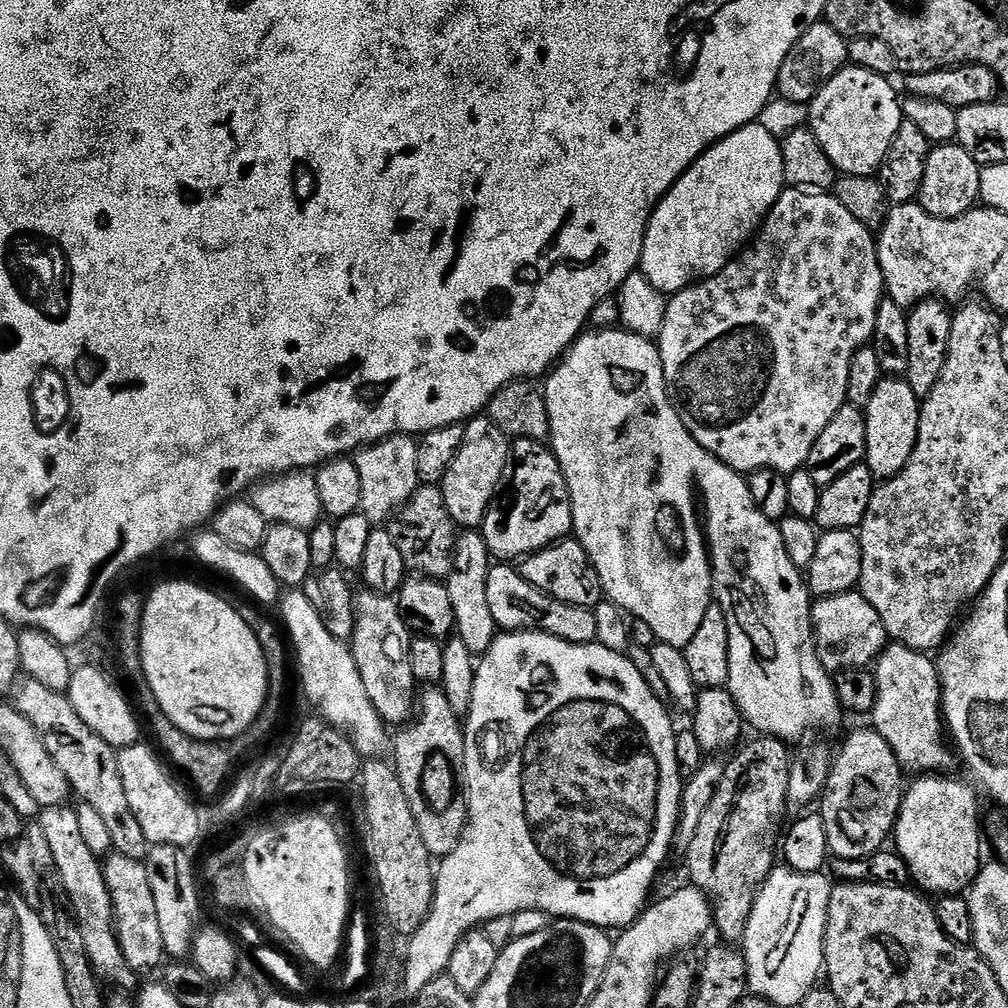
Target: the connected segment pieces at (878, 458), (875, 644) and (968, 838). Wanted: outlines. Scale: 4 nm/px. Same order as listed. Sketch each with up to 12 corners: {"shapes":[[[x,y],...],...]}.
{"shapes":[[[884,378],[865,411],[865,461],[898,475],[918,442],[921,397]],[[859,590],[817,599],[812,630],[833,674],[875,665],[890,643]],[[962,781],[907,785],[895,851],[915,887],[963,893],[982,867]]]}

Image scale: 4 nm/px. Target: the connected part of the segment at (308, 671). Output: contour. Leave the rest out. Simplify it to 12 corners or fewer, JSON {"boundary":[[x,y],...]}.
{"boundary":[[303,590],[279,601],[309,702],[383,757],[390,732],[351,647],[326,630]]}

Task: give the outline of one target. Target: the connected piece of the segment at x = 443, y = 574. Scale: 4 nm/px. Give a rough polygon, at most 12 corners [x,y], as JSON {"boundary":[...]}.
{"boundary":[[420,487],[386,527],[409,573],[452,573],[458,525]]}

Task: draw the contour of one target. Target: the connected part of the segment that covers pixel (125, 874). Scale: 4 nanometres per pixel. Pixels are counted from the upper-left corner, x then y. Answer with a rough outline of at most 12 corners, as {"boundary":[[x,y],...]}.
{"boundary":[[103,861],[116,937],[140,978],[166,957],[147,863]]}

